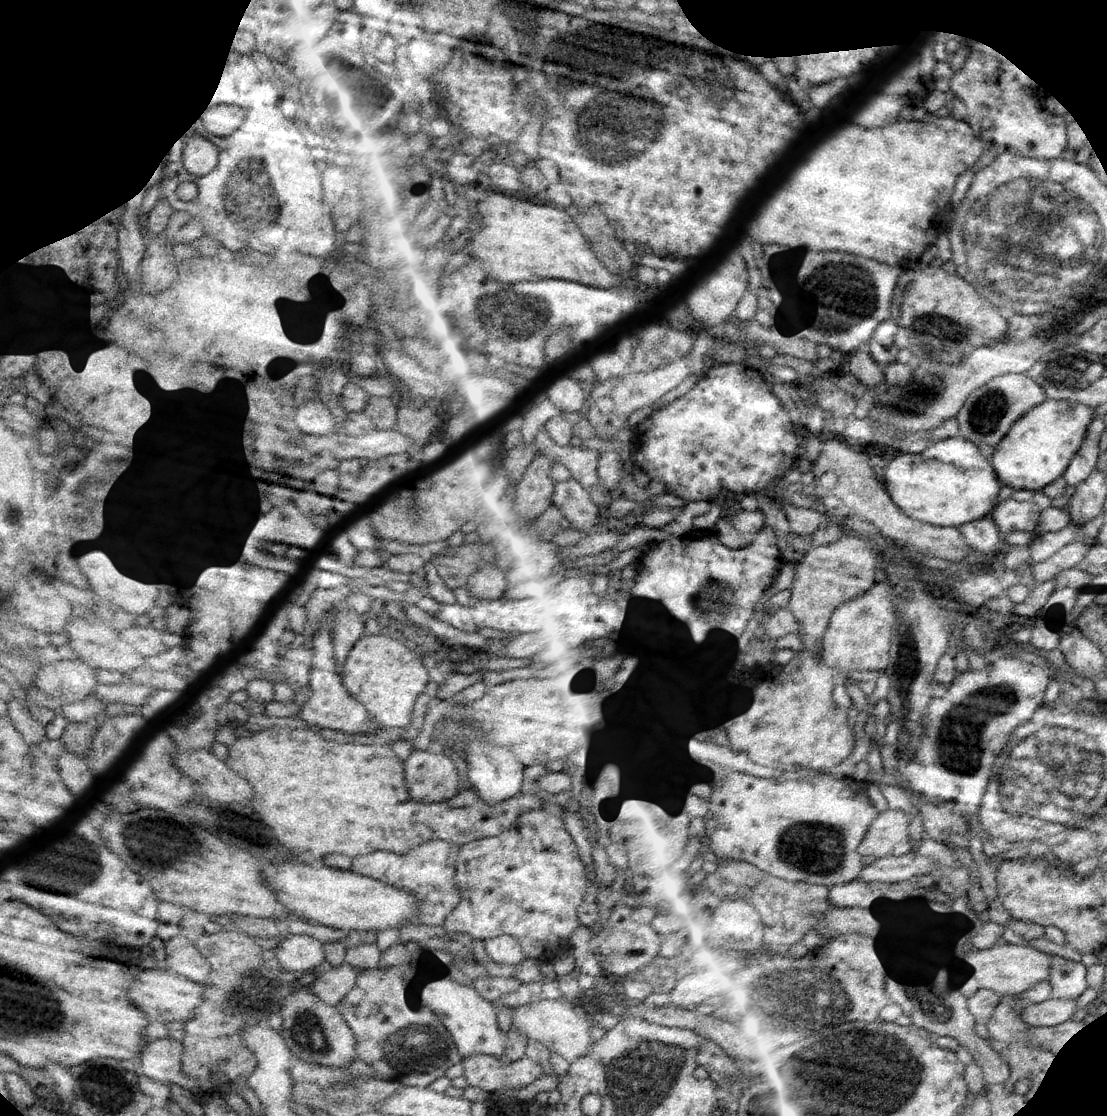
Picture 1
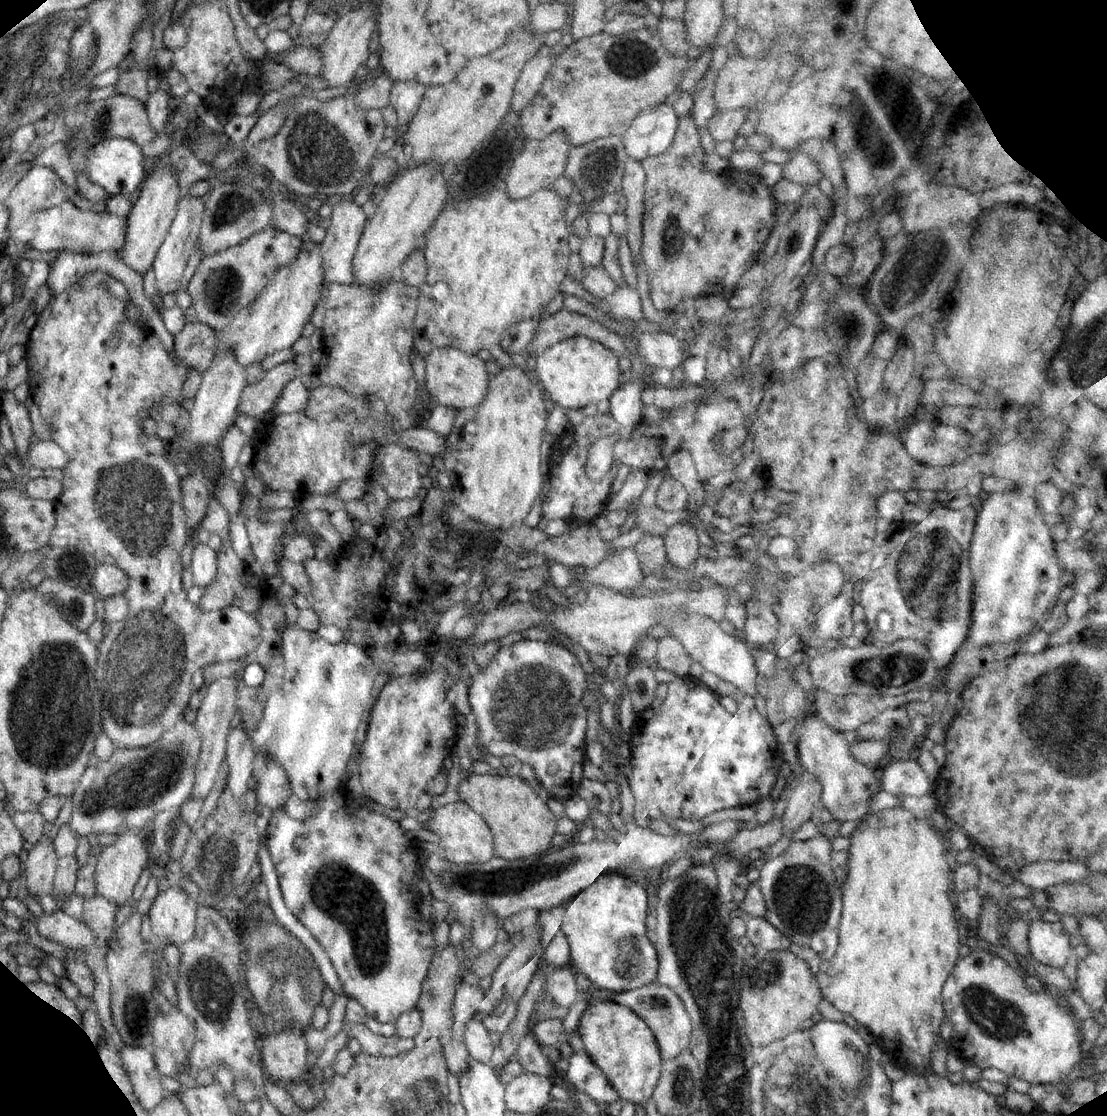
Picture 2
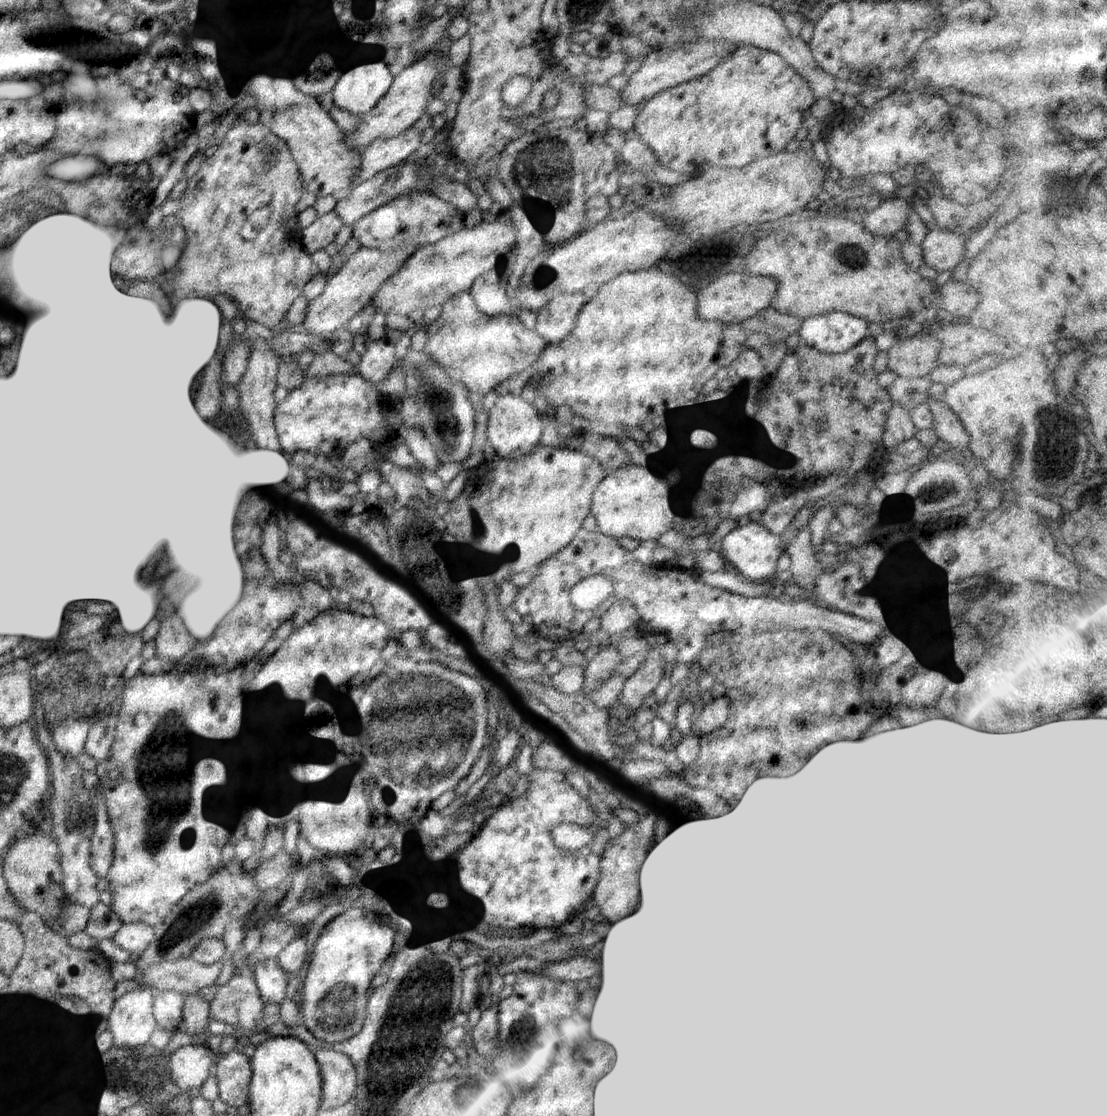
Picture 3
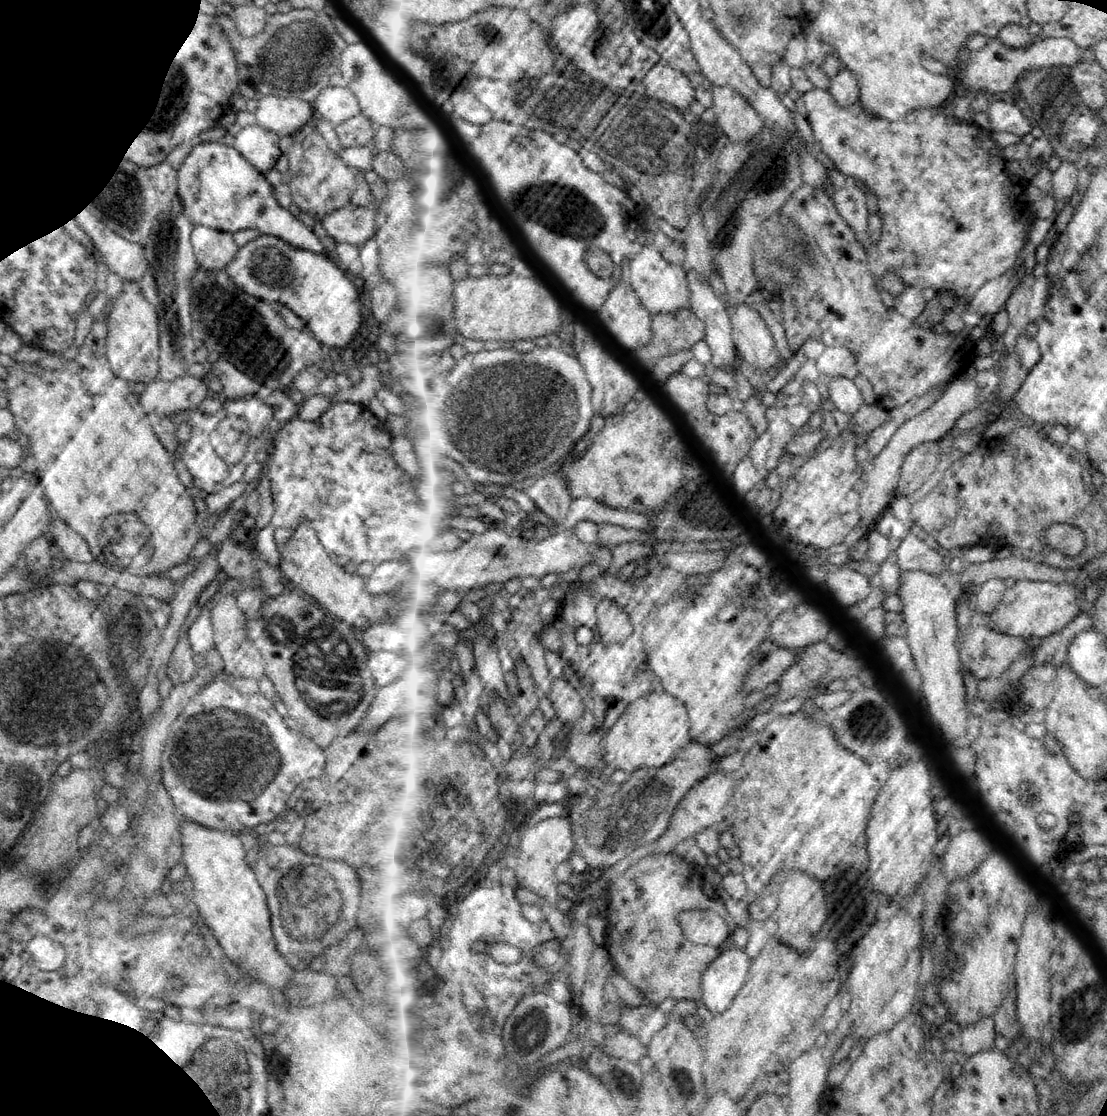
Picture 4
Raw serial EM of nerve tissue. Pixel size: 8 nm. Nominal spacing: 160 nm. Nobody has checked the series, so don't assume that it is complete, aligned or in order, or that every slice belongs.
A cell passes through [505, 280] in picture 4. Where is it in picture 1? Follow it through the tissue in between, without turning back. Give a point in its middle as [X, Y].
[826, 576]

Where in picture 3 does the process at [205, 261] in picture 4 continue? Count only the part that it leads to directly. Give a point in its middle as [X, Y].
[339, 1076]

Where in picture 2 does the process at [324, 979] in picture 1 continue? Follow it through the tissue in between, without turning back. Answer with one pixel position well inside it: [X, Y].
[291, 220]

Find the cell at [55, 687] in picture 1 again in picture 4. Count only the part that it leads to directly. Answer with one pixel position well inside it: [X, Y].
[766, 1115]

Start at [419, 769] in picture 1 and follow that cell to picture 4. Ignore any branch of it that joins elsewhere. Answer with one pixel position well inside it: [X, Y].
[806, 624]

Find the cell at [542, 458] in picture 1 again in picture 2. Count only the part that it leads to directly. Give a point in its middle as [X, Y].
[682, 543]

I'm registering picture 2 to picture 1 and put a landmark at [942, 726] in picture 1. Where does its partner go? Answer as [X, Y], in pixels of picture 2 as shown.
[364, 892]

